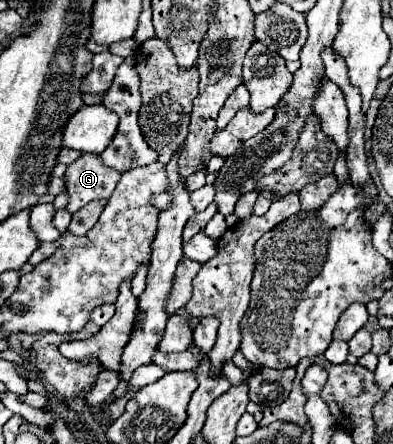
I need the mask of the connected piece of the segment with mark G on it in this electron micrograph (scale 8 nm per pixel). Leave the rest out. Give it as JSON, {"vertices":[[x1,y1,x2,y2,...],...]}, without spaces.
{"vertices":[[81,154,73,164,65,170,65,194,69,196,69,204,65,210,77,212,85,204,93,200,107,200,115,190,123,172,115,172,103,164,101,156]]}

